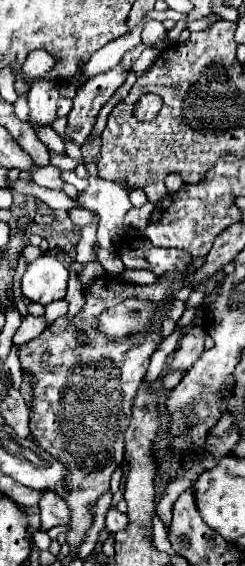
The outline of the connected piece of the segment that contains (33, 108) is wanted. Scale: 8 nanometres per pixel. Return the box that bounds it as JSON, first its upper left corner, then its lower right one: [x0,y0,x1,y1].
[28,83,60,129]

